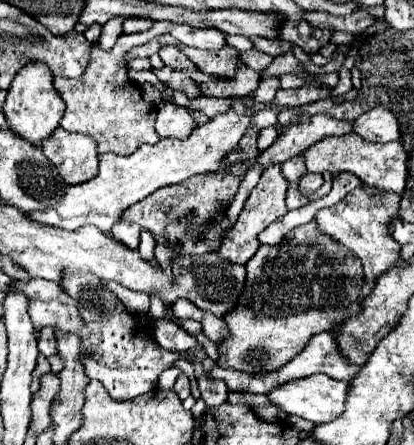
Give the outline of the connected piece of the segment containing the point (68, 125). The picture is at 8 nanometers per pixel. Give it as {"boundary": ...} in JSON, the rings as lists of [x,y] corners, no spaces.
{"boundary":[[[156,22],[150,30],[138,32],[138,34],[126,34],[120,36],[116,46],[110,52],[104,52],[98,44],[90,46],[90,62],[80,78],[54,78],[54,86],[60,92],[62,100],[66,102],[66,112],[60,120],[60,126],[68,132],[80,132],[86,136],[92,136],[98,144],[98,152],[106,154],[120,154],[120,156],[130,156],[134,154],[142,144],[156,144],[160,136],[154,130],[156,122],[156,108],[150,106],[148,102],[142,100],[142,94],[138,90],[138,84],[132,82],[126,74],[124,68],[124,56],[132,46],[144,44],[146,40],[152,40],[154,36],[160,34],[170,34],[182,44],[196,46],[196,48],[220,48],[224,46],[224,34],[220,30],[200,30],[192,28],[188,24],[174,24],[174,22]]]}

